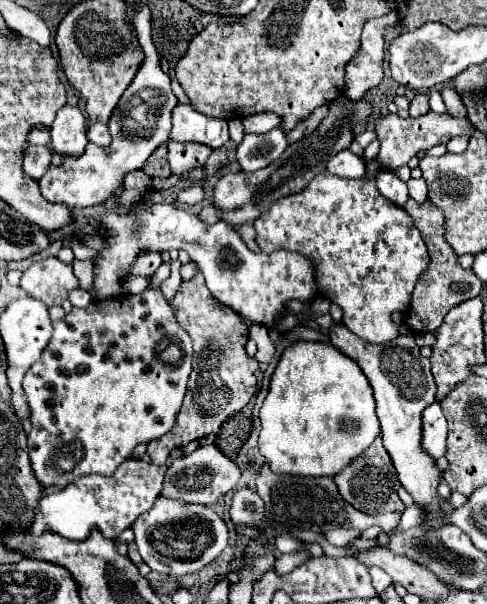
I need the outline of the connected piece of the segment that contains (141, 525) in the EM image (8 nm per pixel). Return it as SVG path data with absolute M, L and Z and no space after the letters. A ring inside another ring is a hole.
M162 495L156 499L150 511L132 523L132 531L134 543L138 545L138 553L142 555L144 563L156 573L162 573L164 569L164 573L176 577L196 573L204 565L212 563L220 557L228 543L228 527L210 507L166 499Z

